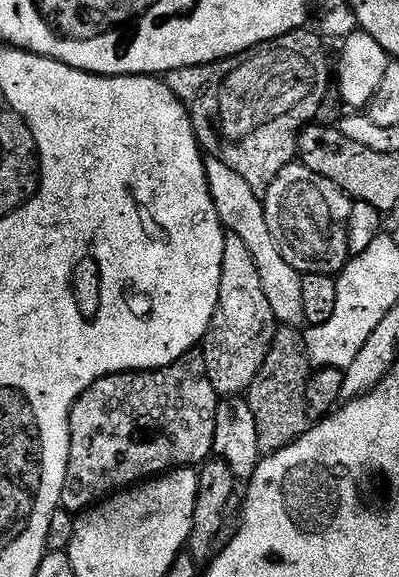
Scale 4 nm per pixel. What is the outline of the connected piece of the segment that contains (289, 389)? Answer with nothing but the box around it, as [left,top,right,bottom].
[246,325,312,455]

